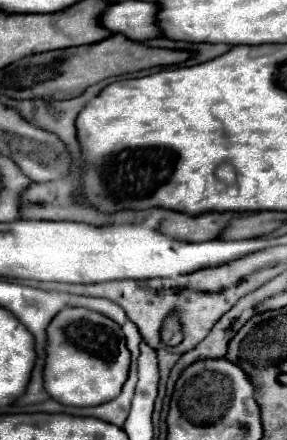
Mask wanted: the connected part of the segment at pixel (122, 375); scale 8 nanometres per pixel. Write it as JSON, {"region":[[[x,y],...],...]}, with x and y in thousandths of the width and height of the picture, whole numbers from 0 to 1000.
{"region":[[[216,702],[167,739],[160,802],[153,880],[181,907],[223,920],[314,925],[404,907],[453,839],[453,802],[418,739],[314,702]]]}

